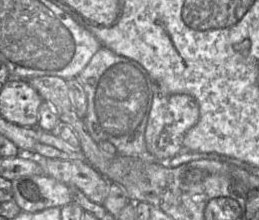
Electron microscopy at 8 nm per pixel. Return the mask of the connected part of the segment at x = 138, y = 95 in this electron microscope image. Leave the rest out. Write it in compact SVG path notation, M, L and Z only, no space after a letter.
M101 46L75 79L86 93L87 113L84 123L94 142L107 141L116 148L117 154L154 163L156 158L146 148L145 129L156 84L146 70L138 62Z

